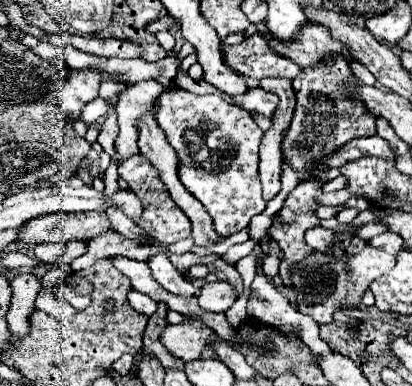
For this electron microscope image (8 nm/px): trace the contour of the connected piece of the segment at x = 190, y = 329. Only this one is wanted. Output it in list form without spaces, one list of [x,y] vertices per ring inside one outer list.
[[[185,318],[177,326],[167,326],[161,332],[161,342],[167,352],[183,362],[197,360],[207,344],[207,338],[213,330],[207,328],[201,320]]]

